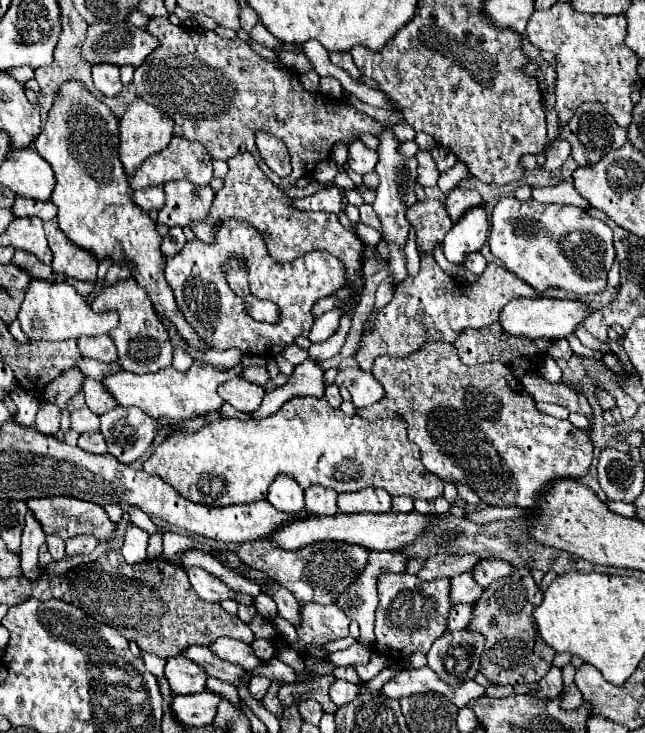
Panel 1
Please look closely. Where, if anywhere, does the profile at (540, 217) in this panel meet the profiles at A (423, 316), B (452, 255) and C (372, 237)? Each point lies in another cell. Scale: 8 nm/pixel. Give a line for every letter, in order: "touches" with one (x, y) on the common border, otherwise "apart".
A: touches (520, 278)
B: touches (489, 230)
C: apart

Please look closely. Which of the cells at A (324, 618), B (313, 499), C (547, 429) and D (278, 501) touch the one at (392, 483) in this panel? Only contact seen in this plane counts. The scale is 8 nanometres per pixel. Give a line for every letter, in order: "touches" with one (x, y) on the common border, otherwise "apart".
A: apart
B: touches (323, 486)
C: touches (407, 438)
D: touches (287, 474)

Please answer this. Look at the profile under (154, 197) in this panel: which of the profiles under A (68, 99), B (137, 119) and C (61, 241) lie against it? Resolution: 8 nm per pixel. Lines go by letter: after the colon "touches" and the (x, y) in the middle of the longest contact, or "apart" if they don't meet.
A: touches (137, 204)
B: apart
C: apart

